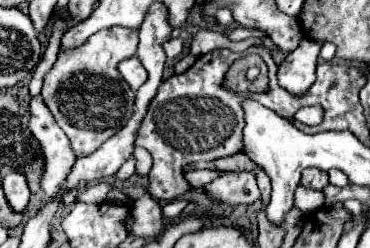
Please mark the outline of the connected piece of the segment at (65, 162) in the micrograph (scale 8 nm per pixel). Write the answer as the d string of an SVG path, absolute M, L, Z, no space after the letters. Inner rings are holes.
M41 94L31 96L29 102L29 122L27 128L31 136L39 142L43 154L43 174L41 174L41 190L51 196L55 188L59 188L59 180L67 176L71 164L75 162L75 154L71 152L69 140L63 130L55 124L47 104L43 102Z

